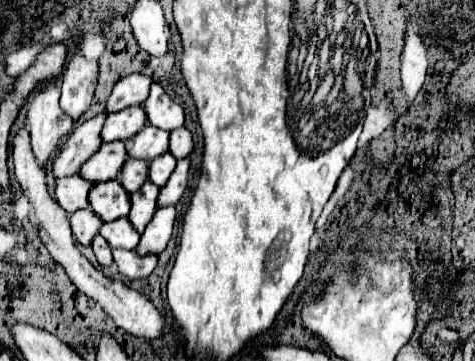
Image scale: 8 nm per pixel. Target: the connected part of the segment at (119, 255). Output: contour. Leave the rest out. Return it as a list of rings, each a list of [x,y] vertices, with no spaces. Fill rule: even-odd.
[[[115,249],[113,261],[117,271],[127,279],[145,279],[157,265],[157,257],[135,257],[135,251],[127,249]]]

